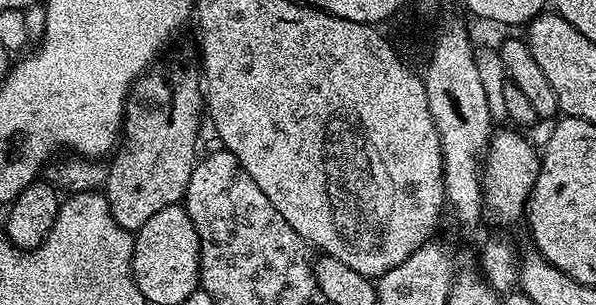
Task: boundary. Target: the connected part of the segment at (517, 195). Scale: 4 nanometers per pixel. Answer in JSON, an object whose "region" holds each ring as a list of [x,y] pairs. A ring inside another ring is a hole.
{"region":[[[511,130],[492,133],[481,159],[483,209],[486,217],[488,215],[495,222],[515,222],[518,218],[520,221],[527,209],[531,189],[535,187],[540,155],[536,147],[526,137],[523,138]]]}

